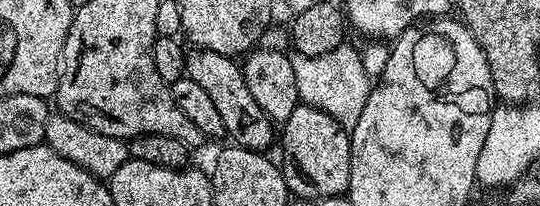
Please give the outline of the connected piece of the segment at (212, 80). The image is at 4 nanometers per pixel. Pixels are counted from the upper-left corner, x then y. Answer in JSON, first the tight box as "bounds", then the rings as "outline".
{"bounds":[186,47,276,153],"outline":[[[191,47],[186,54],[186,76],[192,82],[197,82],[209,94],[216,105],[226,127],[226,136],[237,147],[247,148],[253,152],[265,153],[266,147],[276,140],[276,124],[264,110],[260,110],[260,102],[252,98],[248,90],[248,82],[242,73],[242,64],[233,56],[216,54],[216,50],[204,50]]]}

